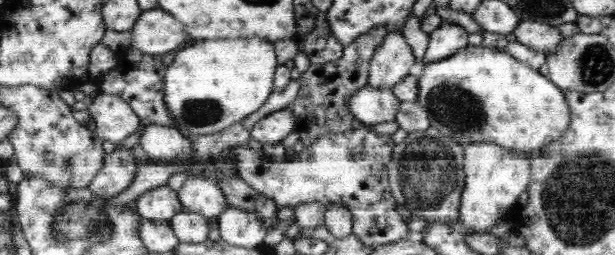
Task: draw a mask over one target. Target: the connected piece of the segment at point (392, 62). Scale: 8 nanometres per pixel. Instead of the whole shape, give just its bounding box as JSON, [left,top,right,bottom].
[367,34,416,90]

